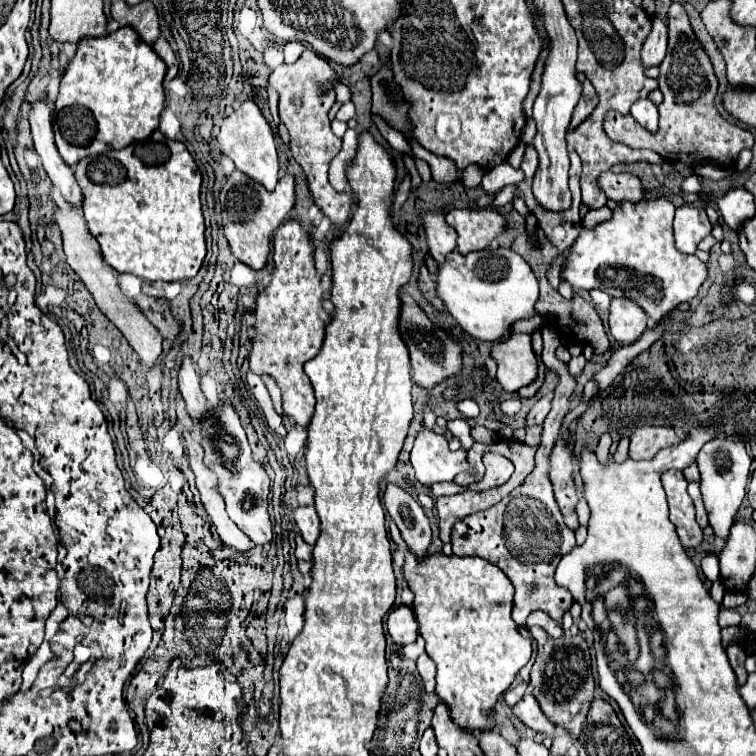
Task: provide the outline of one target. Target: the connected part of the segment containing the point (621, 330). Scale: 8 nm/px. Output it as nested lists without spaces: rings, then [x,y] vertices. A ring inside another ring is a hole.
[[[629,297],[611,299],[611,315],[609,315],[609,331],[617,343],[629,345],[647,329],[649,317],[647,313]]]

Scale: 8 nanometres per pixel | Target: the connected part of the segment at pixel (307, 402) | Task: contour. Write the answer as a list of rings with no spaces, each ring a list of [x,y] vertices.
[[[297,219],[283,223],[275,231],[273,261],[273,281],[261,289],[255,305],[255,327],[259,333],[251,341],[253,349],[249,365],[255,375],[269,375],[275,379],[281,389],[283,411],[293,423],[307,427],[307,419],[311,419],[311,411],[315,407],[315,395],[311,391],[311,381],[303,373],[303,365],[319,353],[325,337],[325,325],[331,321],[331,315],[321,307],[321,275],[315,271],[311,241]]]

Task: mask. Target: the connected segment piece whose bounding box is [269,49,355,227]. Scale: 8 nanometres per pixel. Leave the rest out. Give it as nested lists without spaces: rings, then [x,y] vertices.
[[[307,49],[295,63],[279,65],[269,77],[269,85],[275,87],[275,91],[279,93],[279,115],[285,127],[289,129],[293,157],[307,175],[309,191],[315,199],[315,205],[333,221],[335,227],[343,227],[343,223],[349,219],[351,205],[355,199],[349,191],[337,193],[327,181],[329,163],[341,151],[341,139],[331,131],[331,121],[329,121],[329,109],[335,103],[333,85],[337,81],[339,75],[331,67],[331,63],[311,49]]]

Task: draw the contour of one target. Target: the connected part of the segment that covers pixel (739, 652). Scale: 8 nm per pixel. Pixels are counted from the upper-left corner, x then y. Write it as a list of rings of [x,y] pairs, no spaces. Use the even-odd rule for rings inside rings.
[[[731,643],[726,648],[726,653],[729,663],[731,663],[731,667],[733,667],[735,675],[737,675],[739,685],[743,685],[747,681],[747,671],[745,671],[745,659],[747,659],[747,655],[745,655],[745,651],[739,647],[739,643]]]

